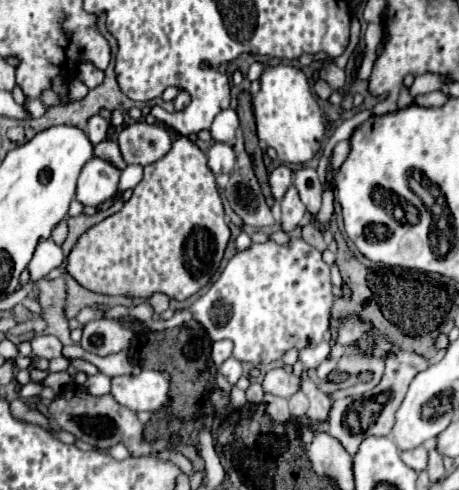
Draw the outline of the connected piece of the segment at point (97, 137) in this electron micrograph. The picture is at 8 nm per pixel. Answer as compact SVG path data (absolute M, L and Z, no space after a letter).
M94 115L89 119L87 133L94 147L106 138L109 126L108 122L100 115Z

